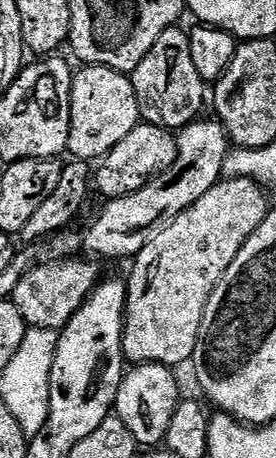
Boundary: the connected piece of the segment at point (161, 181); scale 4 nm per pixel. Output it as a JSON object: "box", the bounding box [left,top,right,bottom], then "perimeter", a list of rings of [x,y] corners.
{"box":[82,118,231,260],"perimeter":[[[211,118],[207,124],[202,123],[192,123],[177,133],[178,153],[170,169],[153,176],[140,190],[103,203],[98,217],[87,226],[82,236],[82,244],[91,252],[91,257],[118,260],[121,256],[137,256],[160,229],[184,214],[188,206],[200,202],[200,198],[204,198],[204,194],[223,179],[222,167],[226,153],[231,151],[231,141],[217,119]]]}

